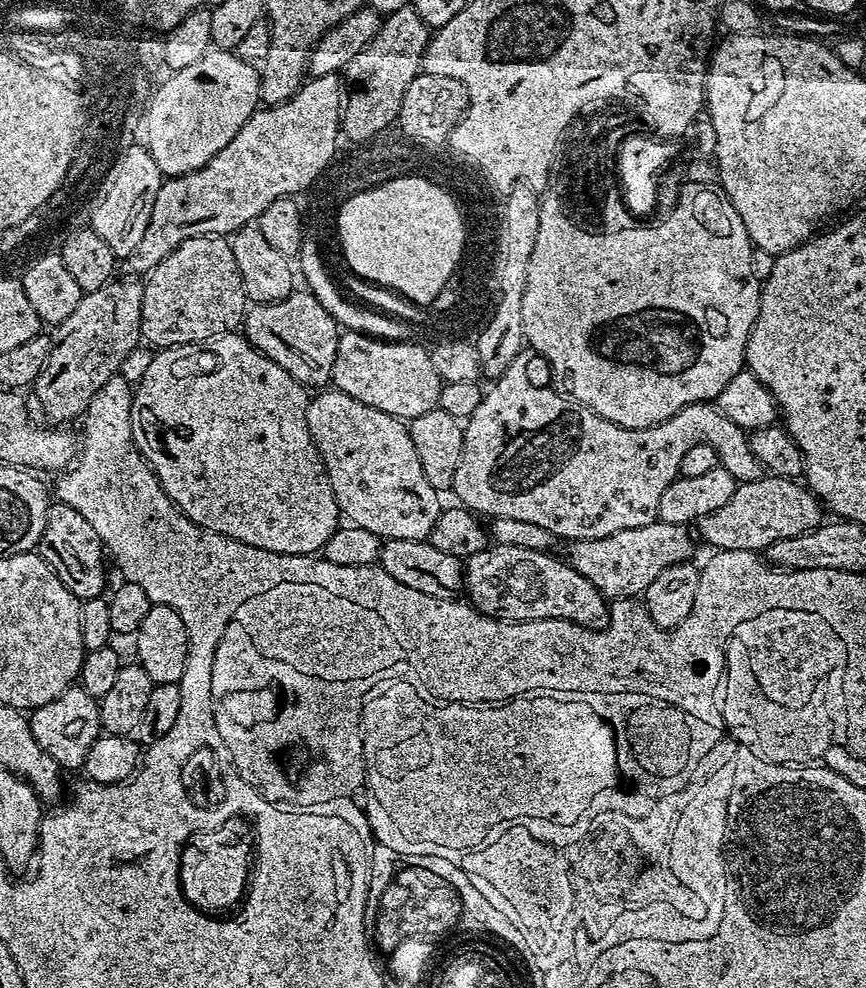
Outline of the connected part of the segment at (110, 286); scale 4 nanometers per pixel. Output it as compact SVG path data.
M113 278L98 290L83 293L74 311L61 324L55 325L48 357L34 385L36 400L53 425L67 425L67 420L79 421L94 394L121 371L120 363L128 352L135 350L136 343L141 343L143 289L139 279Z

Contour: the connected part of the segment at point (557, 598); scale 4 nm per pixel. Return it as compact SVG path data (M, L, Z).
M489 543L464 564L464 592L467 603L483 616L495 620L565 620L583 628L608 625L609 601L574 570L572 565L552 556L551 551L522 550L522 546Z

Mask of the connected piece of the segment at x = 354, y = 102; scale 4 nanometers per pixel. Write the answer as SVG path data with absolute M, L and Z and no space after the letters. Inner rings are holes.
M405 6L387 13L380 21L371 41L354 58L350 58L346 75L352 83L342 104L342 132L352 140L368 142L371 136L384 132L396 124L402 94L406 86L420 75L420 59L428 44L430 29L415 8Z

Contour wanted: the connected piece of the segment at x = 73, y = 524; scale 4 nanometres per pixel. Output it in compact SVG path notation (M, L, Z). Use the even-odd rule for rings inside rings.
M59 502L48 505L45 526L40 535L38 554L58 574L58 582L70 590L77 600L83 602L95 596L104 596L106 587L104 583L108 580L108 572L104 569L106 564L106 553L104 544L98 538L94 526L74 510L74 506L66 506Z

